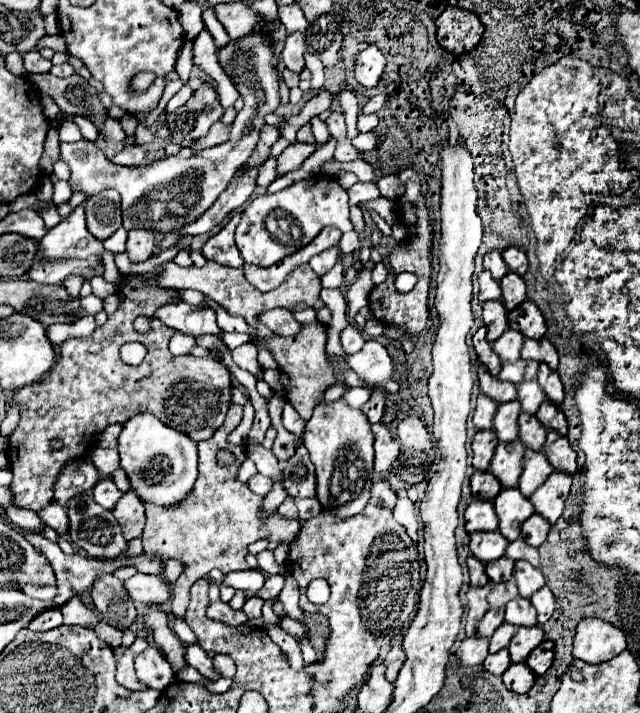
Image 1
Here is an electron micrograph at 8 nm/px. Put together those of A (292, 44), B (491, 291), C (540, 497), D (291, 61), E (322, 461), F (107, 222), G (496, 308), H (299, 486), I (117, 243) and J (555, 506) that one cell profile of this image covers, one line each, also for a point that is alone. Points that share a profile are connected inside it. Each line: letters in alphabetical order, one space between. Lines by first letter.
A D
B
C J
E
F
G
H
I

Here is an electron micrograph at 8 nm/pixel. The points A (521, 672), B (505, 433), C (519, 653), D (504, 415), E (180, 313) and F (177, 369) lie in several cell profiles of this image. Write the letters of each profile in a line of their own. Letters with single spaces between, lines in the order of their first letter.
A
B D
C
E
F

